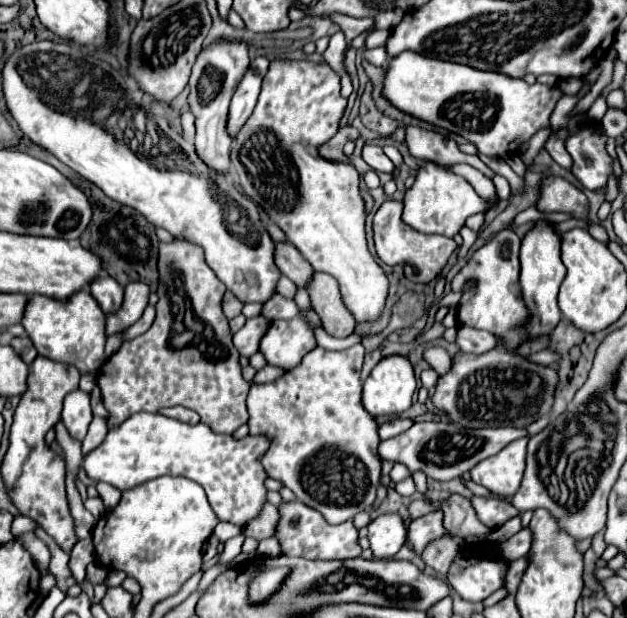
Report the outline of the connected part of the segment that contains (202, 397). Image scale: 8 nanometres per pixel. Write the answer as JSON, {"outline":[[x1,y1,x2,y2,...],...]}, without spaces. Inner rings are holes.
{"outline":[[173,238,173,242,159,242,157,260,159,260,157,262,159,302,155,306,157,318,153,326,145,334,129,342,123,342,121,348,97,372,101,400,105,408,111,412,111,418,107,422,109,426,115,426,127,420,127,416,137,412,159,412,161,408,167,408,167,406,185,406,195,410,201,416,201,422,207,424,213,432,233,434,249,418,245,408,249,382,245,382,241,376,239,352,231,342,231,330,221,310,225,284,207,266,203,258,203,250,189,240]]}

